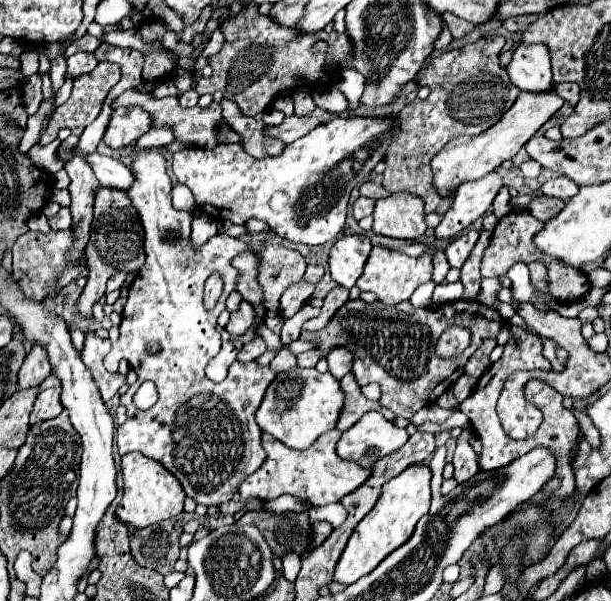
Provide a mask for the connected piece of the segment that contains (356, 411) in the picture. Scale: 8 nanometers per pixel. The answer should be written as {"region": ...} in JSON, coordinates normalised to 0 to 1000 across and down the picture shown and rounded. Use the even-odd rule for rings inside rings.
{"region":[[[576,621],[563,624],[563,627],[556,631],[556,641],[560,641],[563,654],[566,654],[563,684],[560,684],[556,704],[553,704],[553,714],[556,714],[556,717],[573,714],[596,687],[602,687],[602,684],[609,684],[609,681],[612,681],[612,684],[622,684],[635,700],[645,697],[645,687],[642,687],[642,684],[622,677],[619,671],[602,667],[602,664],[592,657],[592,644],[586,641],[586,634],[583,634],[583,627],[579,627]]]}

